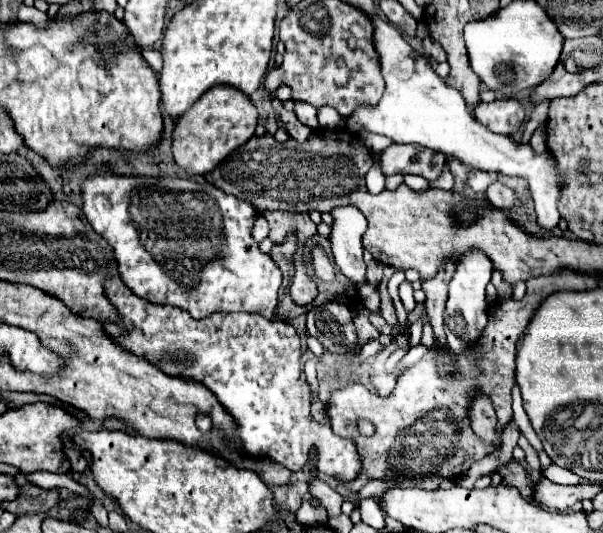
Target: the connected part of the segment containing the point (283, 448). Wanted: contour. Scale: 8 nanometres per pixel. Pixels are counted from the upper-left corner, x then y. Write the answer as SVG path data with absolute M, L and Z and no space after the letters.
M120 278L106 280L106 296L122 316L122 326L104 324L104 328L116 338L116 342L120 346L124 344L124 348L128 348L130 352L148 356L148 360L160 366L160 370L164 370L166 374L196 380L210 388L218 402L236 418L238 436L242 438L242 450L248 456L270 458L290 470L302 470L308 462L310 448L318 446L324 474L352 480L360 472L360 458L354 442L336 436L330 426L322 426L310 416L310 388L300 380L300 338L290 322L266 320L250 312L230 312L230 316L222 316L222 312L216 312L214 316L206 316L206 320L190 320L190 314L182 312L180 308L142 300L140 296L130 292L130 288Z

